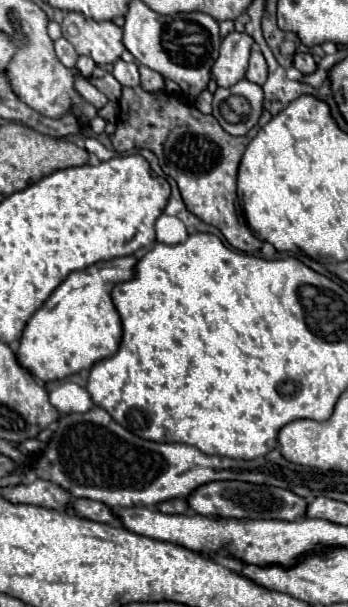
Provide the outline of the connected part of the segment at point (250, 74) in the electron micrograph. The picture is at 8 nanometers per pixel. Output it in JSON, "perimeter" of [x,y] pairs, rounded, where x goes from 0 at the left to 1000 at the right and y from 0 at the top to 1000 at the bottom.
{"perimeter":[[[730,82],[724,92],[718,92],[718,105],[713,105],[713,119],[707,119],[707,132],[753,142],[764,135],[764,125],[770,125],[770,105],[753,92],[747,82]]]}

